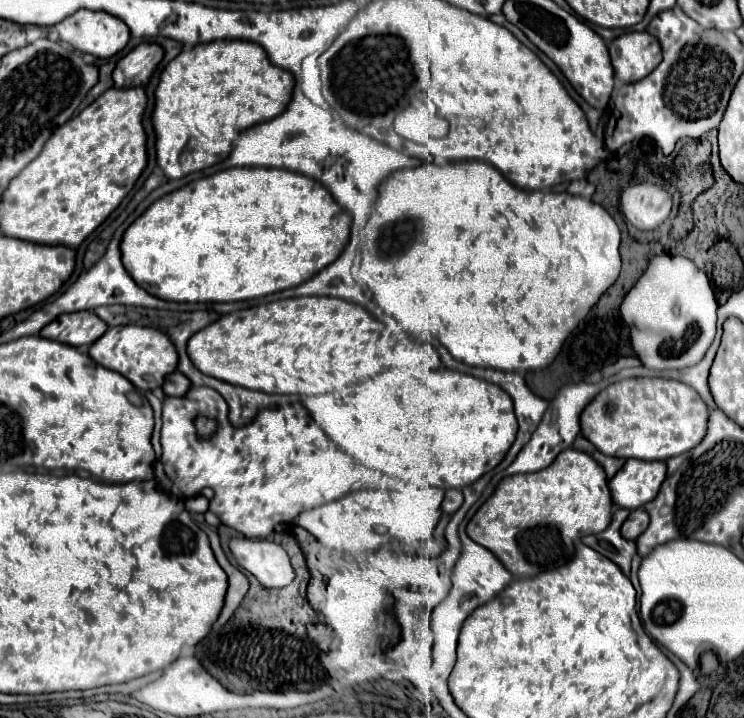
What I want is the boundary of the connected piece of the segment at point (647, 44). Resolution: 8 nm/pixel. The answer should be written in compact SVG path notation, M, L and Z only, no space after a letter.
M648 32L622 34L608 44L608 50L616 78L624 84L642 80L662 60L660 44Z

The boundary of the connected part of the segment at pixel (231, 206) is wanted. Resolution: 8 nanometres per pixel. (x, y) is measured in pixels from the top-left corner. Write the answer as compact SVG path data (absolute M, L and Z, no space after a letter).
M228 168L156 200L126 228L120 252L132 280L156 298L238 302L306 282L338 258L348 232L348 212L316 180L276 168Z

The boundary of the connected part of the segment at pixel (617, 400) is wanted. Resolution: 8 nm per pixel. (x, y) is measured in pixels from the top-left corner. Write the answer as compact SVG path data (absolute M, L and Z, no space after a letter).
M628 378L606 386L580 414L580 430L602 454L668 460L692 450L706 434L708 406L686 384L666 378Z

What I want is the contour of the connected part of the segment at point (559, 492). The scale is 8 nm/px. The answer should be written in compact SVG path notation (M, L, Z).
M568 448L560 452L560 456L556 456L556 460L548 468L536 474L514 474L502 478L494 494L478 508L478 512L468 522L466 532L476 544L496 554L512 576L526 578L566 564L572 558L572 548L578 538L606 530L612 518L612 508L614 506L604 470L588 454Z

